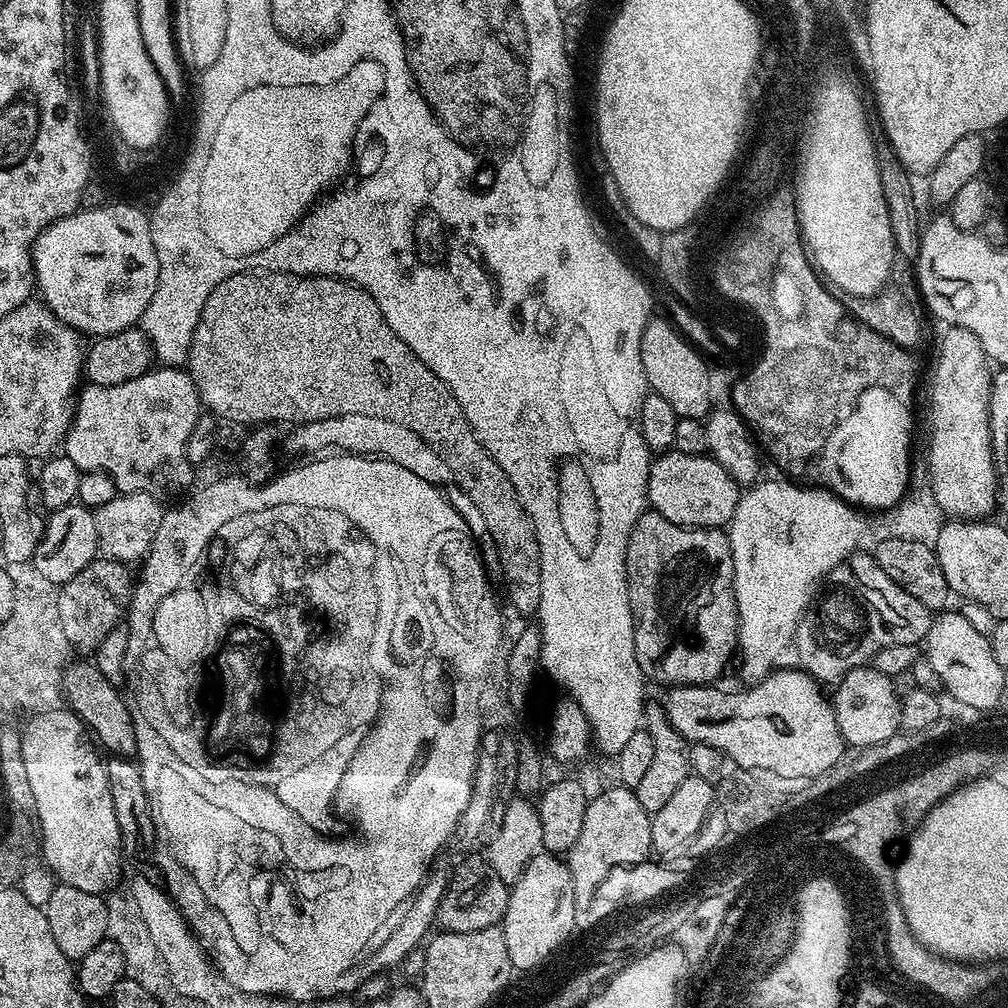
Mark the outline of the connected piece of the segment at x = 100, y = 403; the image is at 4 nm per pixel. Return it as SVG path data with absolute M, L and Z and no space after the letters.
M156 366L151 372L114 386L85 383L79 389L76 415L72 418L72 427L68 429L62 448L70 462L74 462L81 472L110 474L117 493L137 492L157 498L179 497L193 487L194 466L186 458L186 442L190 438L190 430L194 430L201 415L200 395L187 371Z

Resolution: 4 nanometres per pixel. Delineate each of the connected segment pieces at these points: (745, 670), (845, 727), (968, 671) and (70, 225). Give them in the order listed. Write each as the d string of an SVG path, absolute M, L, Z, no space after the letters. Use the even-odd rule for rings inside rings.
M784 480L760 482L745 491L734 510L731 524L726 528L734 558L732 589L738 621L738 664L740 660L740 676L748 680L744 682L749 685L765 680L769 672L777 667L776 659L787 648L789 651L793 643L796 626L805 615L804 607L812 596L812 587L835 564L843 565L849 559L848 551L860 540L861 513L848 501L823 486L799 488L796 485L799 483Z
M865 666L846 673L835 685L836 696L831 697L832 709L838 722L845 745L870 746L886 741L901 731L901 693L896 693L893 677L879 672L877 668Z
M941 611L933 619L930 630L922 641L923 655L930 666L934 666L943 691L949 697L969 704L990 704L1000 691L1000 669L996 667L988 637L978 634L978 630L974 630L974 626L966 622L963 611L952 611Z
M109 202L103 208L84 208L77 210L72 215L62 218L56 224L51 224L43 234L36 239L32 246L32 265L36 271L36 286L43 303L62 322L88 338L99 338L118 334L122 330L139 325L146 306L150 306L150 298L154 298L154 290L158 286L158 254L154 254L154 242L150 238L150 216L147 211L136 208L136 204L129 202L124 208L117 202Z

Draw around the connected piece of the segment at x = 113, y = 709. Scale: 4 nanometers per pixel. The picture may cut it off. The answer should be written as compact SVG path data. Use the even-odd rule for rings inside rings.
M88 663L80 664L77 668L69 667L62 677L62 687L67 707L84 721L89 733L95 737L101 749L109 748L112 754L120 758L136 756L132 711L129 710L125 697L117 685L109 682L97 668Z

